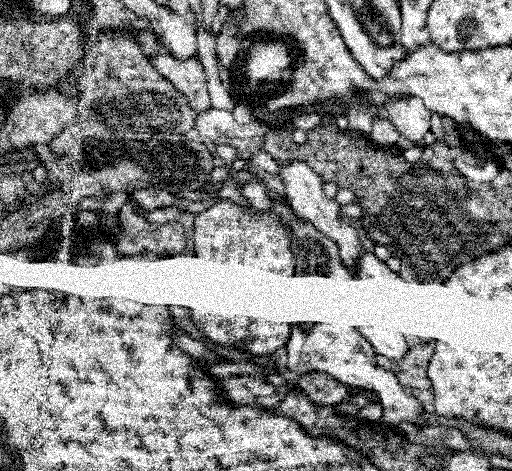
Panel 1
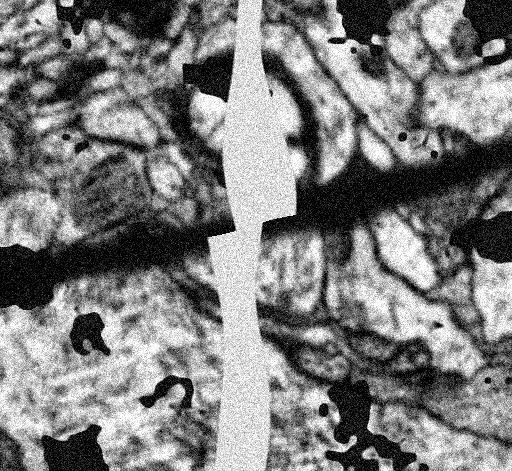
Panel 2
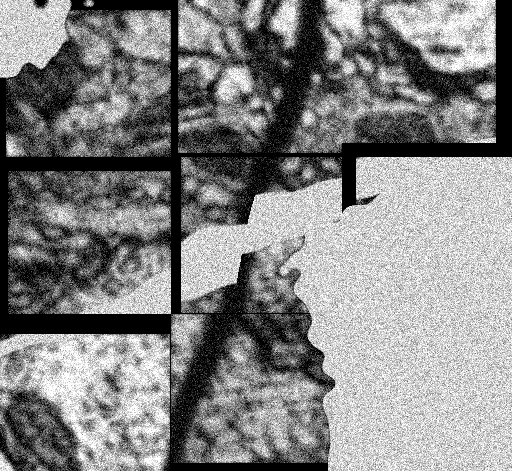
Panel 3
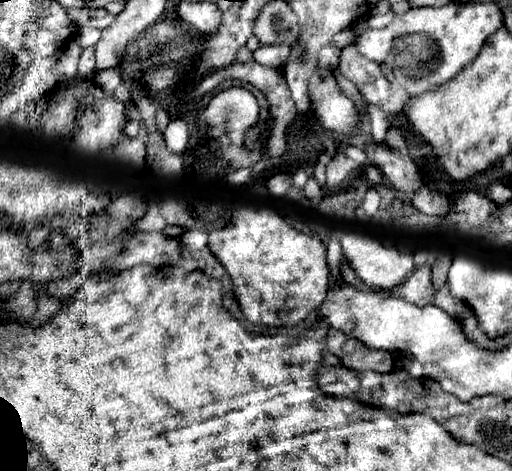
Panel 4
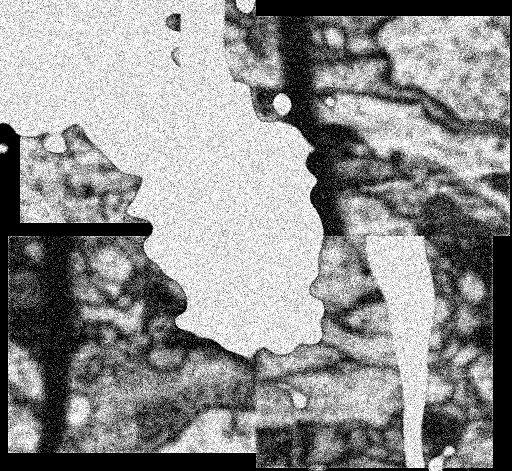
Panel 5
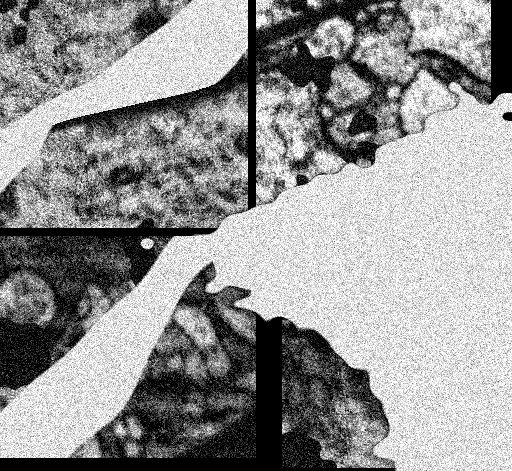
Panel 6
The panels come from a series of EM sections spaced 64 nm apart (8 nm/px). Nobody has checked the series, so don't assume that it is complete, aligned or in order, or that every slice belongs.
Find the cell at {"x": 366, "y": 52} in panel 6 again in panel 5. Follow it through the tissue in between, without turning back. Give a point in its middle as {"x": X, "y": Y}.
{"x": 355, "y": 76}

